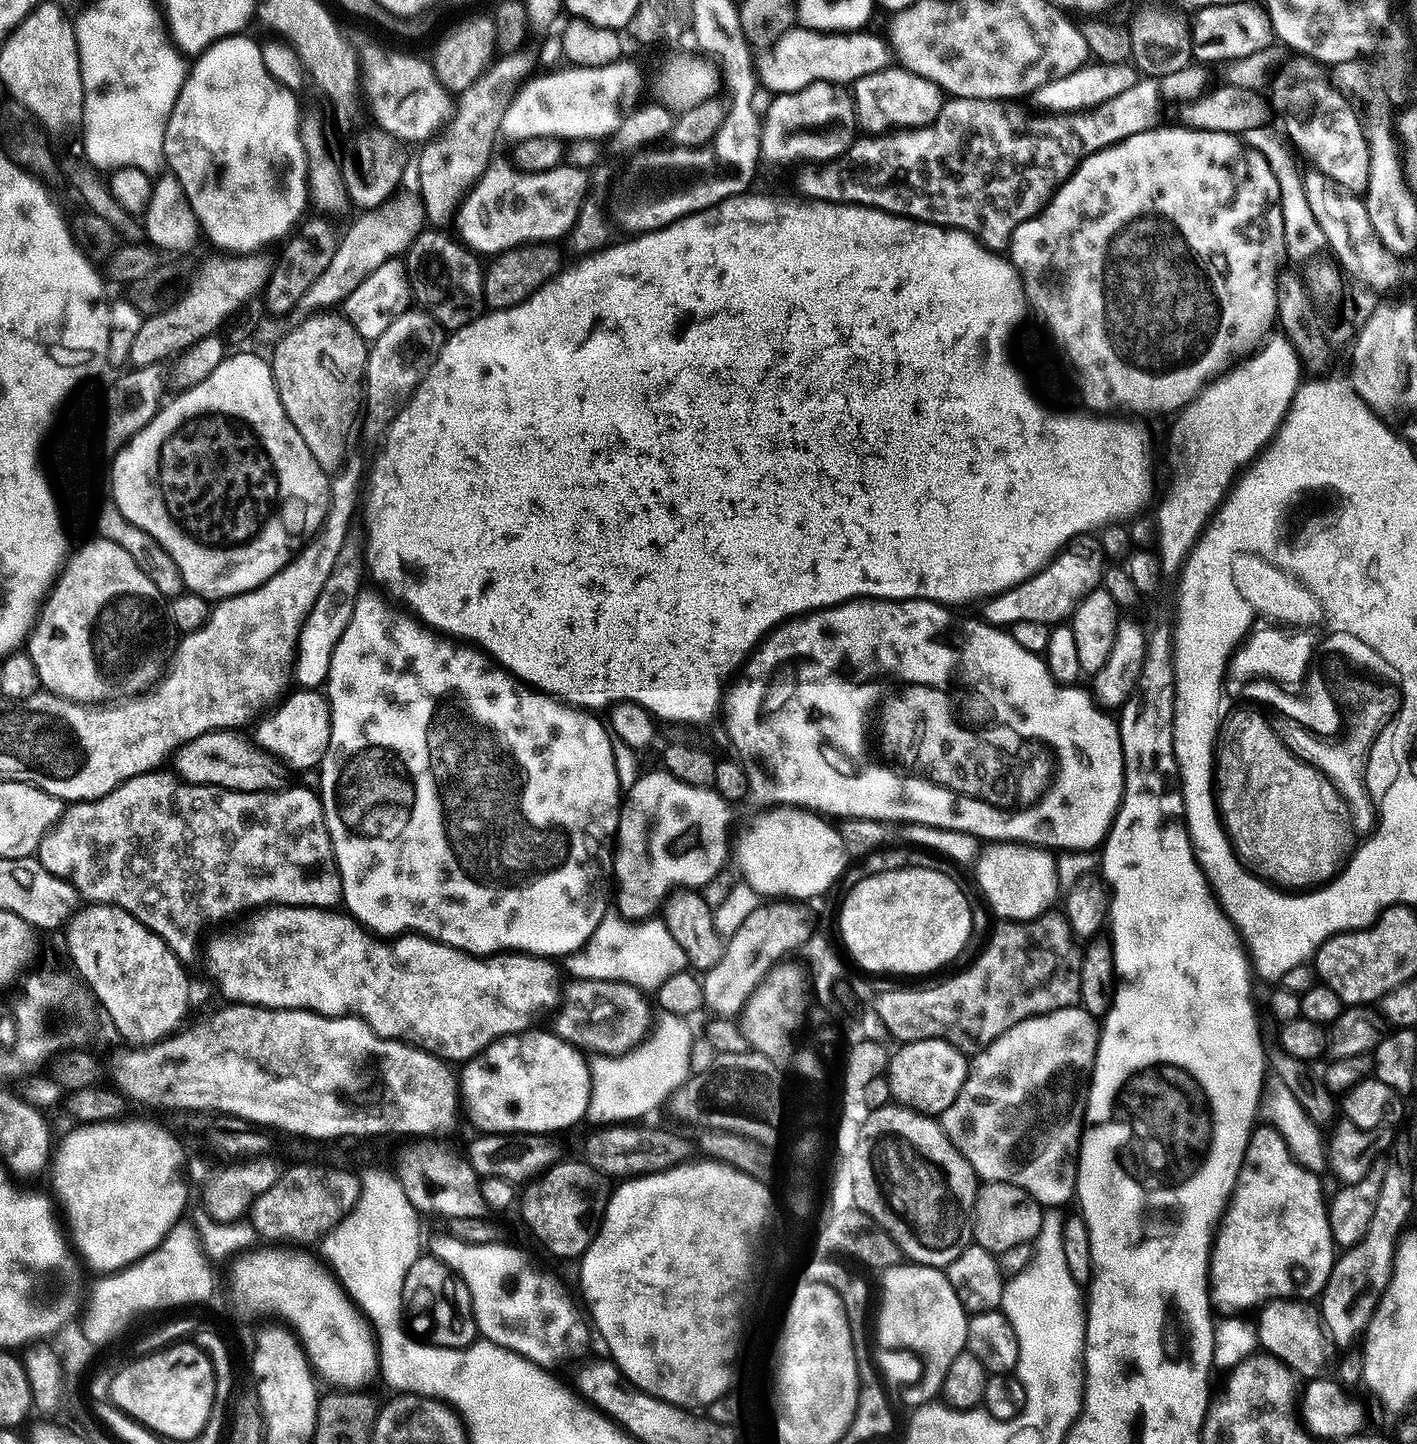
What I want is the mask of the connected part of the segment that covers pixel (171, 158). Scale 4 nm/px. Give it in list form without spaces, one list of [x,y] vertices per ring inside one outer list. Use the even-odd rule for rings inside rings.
[[[248,34],[224,36],[216,40],[205,52],[191,61],[187,69],[184,85],[178,94],[178,102],[174,102],[174,110],[170,110],[170,122],[166,122],[166,134],[164,135],[164,158],[171,175],[182,182],[182,190],[186,190],[186,198],[196,215],[196,221],[200,224],[203,239],[213,244],[213,249],[224,254],[247,254],[267,249],[271,240],[287,237],[301,223],[304,211],[309,211],[308,199],[308,156],[304,153],[302,138],[300,137],[300,121],[302,111],[296,101],[297,93],[290,88],[283,88],[266,70],[260,53],[261,45],[255,44]]]

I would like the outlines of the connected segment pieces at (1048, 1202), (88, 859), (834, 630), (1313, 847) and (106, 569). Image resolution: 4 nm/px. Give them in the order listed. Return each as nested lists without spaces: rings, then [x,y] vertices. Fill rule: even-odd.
[[[1073,1006],[1047,1012],[1044,1016],[1031,1016],[1006,1030],[993,1044],[981,1047],[980,1052],[970,1064],[968,1080],[962,1086],[958,1098],[942,1113],[942,1127],[952,1139],[957,1150],[968,1159],[977,1177],[984,1182],[1006,1182],[1025,1188],[1042,1206],[1060,1206],[1076,1195],[1076,1172],[1080,1158],[1080,1142],[1084,1137],[1088,1114],[1088,1092],[1092,1083],[1092,1069],[1096,1066],[1096,1051],[1100,1042],[1102,1024],[1097,1017],[1091,1016],[1085,1008]]]
[[[157,770],[143,772],[126,782],[122,782],[114,790],[97,800],[72,802],[65,807],[60,821],[49,830],[40,843],[38,858],[50,874],[70,882],[76,891],[87,901],[97,904],[113,904],[138,918],[150,930],[154,930],[159,938],[168,943],[170,950],[183,962],[189,962],[196,956],[196,947],[200,944],[200,931],[207,920],[220,920],[231,912],[240,912],[243,908],[256,910],[269,904],[289,904],[290,906],[306,906],[307,908],[335,909],[343,901],[342,882],[338,874],[338,866],[334,858],[334,850],[330,842],[330,834],[326,830],[326,818],[322,810],[322,802],[315,791],[308,788],[292,788],[285,786],[273,792],[239,792],[229,788],[219,788],[213,784],[193,784],[181,778],[175,771]]]
[[[861,598],[846,600],[842,604],[835,604],[833,608],[817,608],[814,612],[805,612],[804,615],[785,620],[777,624],[759,644],[756,651],[744,661],[742,671],[731,681],[725,691],[722,701],[722,720],[724,728],[737,748],[739,759],[742,761],[748,775],[748,796],[756,799],[760,806],[791,806],[793,808],[807,808],[825,818],[840,816],[846,820],[879,820],[899,822],[901,825],[925,824],[935,828],[945,828],[955,832],[965,832],[975,836],[981,842],[1011,842],[1014,844],[1035,844],[1038,848],[1049,850],[1067,850],[1069,852],[1090,852],[1099,849],[1108,839],[1108,832],[1112,822],[1116,819],[1116,812],[1120,809],[1120,799],[1124,797],[1124,751],[1117,717],[1111,711],[1097,705],[1091,691],[1087,687],[1059,684],[1050,674],[1047,664],[1039,655],[1024,650],[1012,637],[1011,631],[997,628],[995,624],[987,624],[983,618],[967,620],[964,616],[955,616],[951,607],[937,604],[934,600],[873,600]]]
[[[1224,698],[1220,702],[1220,716],[1224,716],[1224,736],[1220,736],[1220,784],[1224,784],[1224,812],[1220,812],[1222,824],[1232,840],[1234,850],[1240,848],[1240,856],[1260,872],[1260,876],[1272,876],[1272,880],[1280,880],[1280,888],[1286,892],[1296,892],[1302,894],[1302,886],[1308,894],[1308,884],[1314,886],[1316,890],[1316,880],[1322,880],[1334,868],[1340,864],[1342,854],[1348,852],[1350,858],[1350,842],[1360,854],[1370,842],[1372,842],[1372,832],[1362,832],[1358,830],[1354,822],[1354,808],[1350,802],[1350,796],[1342,792],[1342,788],[1336,784],[1336,780],[1326,772],[1324,766],[1318,762],[1318,754],[1312,752],[1312,741],[1300,740],[1296,744],[1296,728],[1310,728],[1304,720],[1292,718],[1292,716],[1282,716],[1282,710],[1278,706],[1272,706],[1268,700],[1256,708],[1256,712],[1240,712],[1232,718],[1230,710],[1230,698]],[[1280,732],[1288,736],[1288,744],[1280,744]],[[1246,736],[1250,738],[1249,748],[1244,748],[1240,740],[1244,742]]]
[[[99,538],[91,539],[86,541],[77,552],[75,549],[64,561],[64,567],[61,568],[60,575],[56,577],[56,583],[49,588],[47,596],[44,597],[38,609],[36,623],[32,625],[31,633],[26,641],[26,651],[28,657],[34,662],[34,670],[38,670],[41,689],[67,700],[77,700],[79,704],[115,702],[121,698],[139,696],[145,690],[151,689],[162,675],[160,651],[164,648],[164,620],[166,624],[166,598],[160,593],[158,586],[154,586],[154,582],[146,578],[138,562],[134,562],[134,558],[130,558],[130,554],[126,554],[126,550],[118,546],[118,542]]]

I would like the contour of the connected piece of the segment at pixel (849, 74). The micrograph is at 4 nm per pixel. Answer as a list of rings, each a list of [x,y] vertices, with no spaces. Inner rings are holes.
[[[794,26],[782,34],[771,48],[765,48],[755,57],[756,75],[769,93],[779,94],[802,90],[814,82],[830,82],[851,86],[858,78],[889,67],[894,57],[883,35],[875,36],[869,30],[854,32],[815,32],[813,28]]]

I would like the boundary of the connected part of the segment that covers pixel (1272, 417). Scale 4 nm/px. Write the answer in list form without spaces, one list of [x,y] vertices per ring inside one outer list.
[[[1269,335],[1251,355],[1241,359],[1227,372],[1211,380],[1175,417],[1177,420],[1172,428],[1172,445],[1168,448],[1168,460],[1172,463],[1172,477],[1168,480],[1168,493],[1164,497],[1163,495],[1159,497],[1160,505],[1158,500],[1155,505],[1156,513],[1154,513],[1155,543],[1160,544],[1158,555],[1161,573],[1176,574],[1183,569],[1184,561],[1195,548],[1197,540],[1208,527],[1214,513],[1224,503],[1224,497],[1228,495],[1242,466],[1251,464],[1275,440],[1281,424],[1288,417],[1292,400],[1295,399],[1296,391],[1302,383],[1302,377],[1300,377],[1302,365],[1300,356],[1287,335],[1276,335]]]

